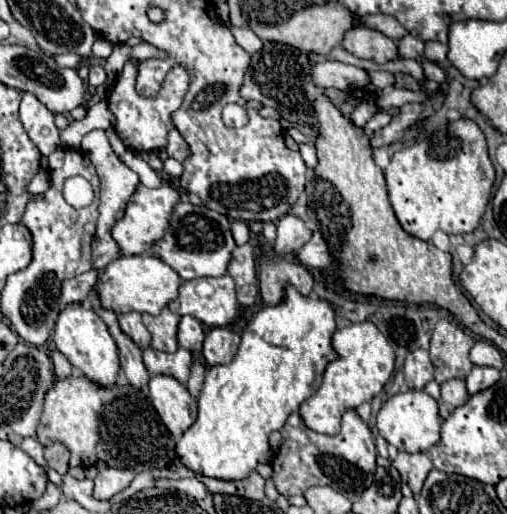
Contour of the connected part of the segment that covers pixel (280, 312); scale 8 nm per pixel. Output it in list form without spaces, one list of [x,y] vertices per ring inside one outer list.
[[[287,287],[285,303],[257,311],[241,335],[235,359],[229,365],[215,365],[207,369],[199,395],[197,421],[183,433],[175,447],[179,461],[199,475],[221,481],[247,479],[259,463],[269,463],[273,459],[269,431],[281,429],[287,417],[297,411],[299,405],[313,395],[313,391],[317,391],[325,365],[337,357],[331,347],[335,319],[335,307],[331,303],[317,297],[303,297],[293,287]]]

